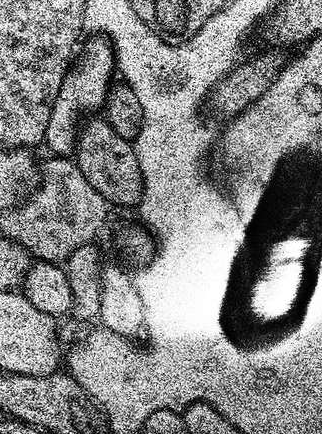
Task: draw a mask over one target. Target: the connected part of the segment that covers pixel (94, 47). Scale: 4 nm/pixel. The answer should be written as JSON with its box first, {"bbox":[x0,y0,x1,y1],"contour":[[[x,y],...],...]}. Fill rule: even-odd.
{"bbox":[43,37,117,157],"contour":[[[91,37],[91,40],[86,43],[87,40],[82,44],[77,58],[67,68],[65,77],[61,81],[61,89],[57,93],[57,97],[53,101],[53,109],[49,113],[49,125],[45,125],[43,143],[51,150],[50,154],[55,157],[67,157],[74,152],[81,120],[88,113],[98,112],[102,108],[107,99],[107,91],[113,82],[113,76],[117,71],[115,50],[111,48],[111,44],[106,38]]]}

